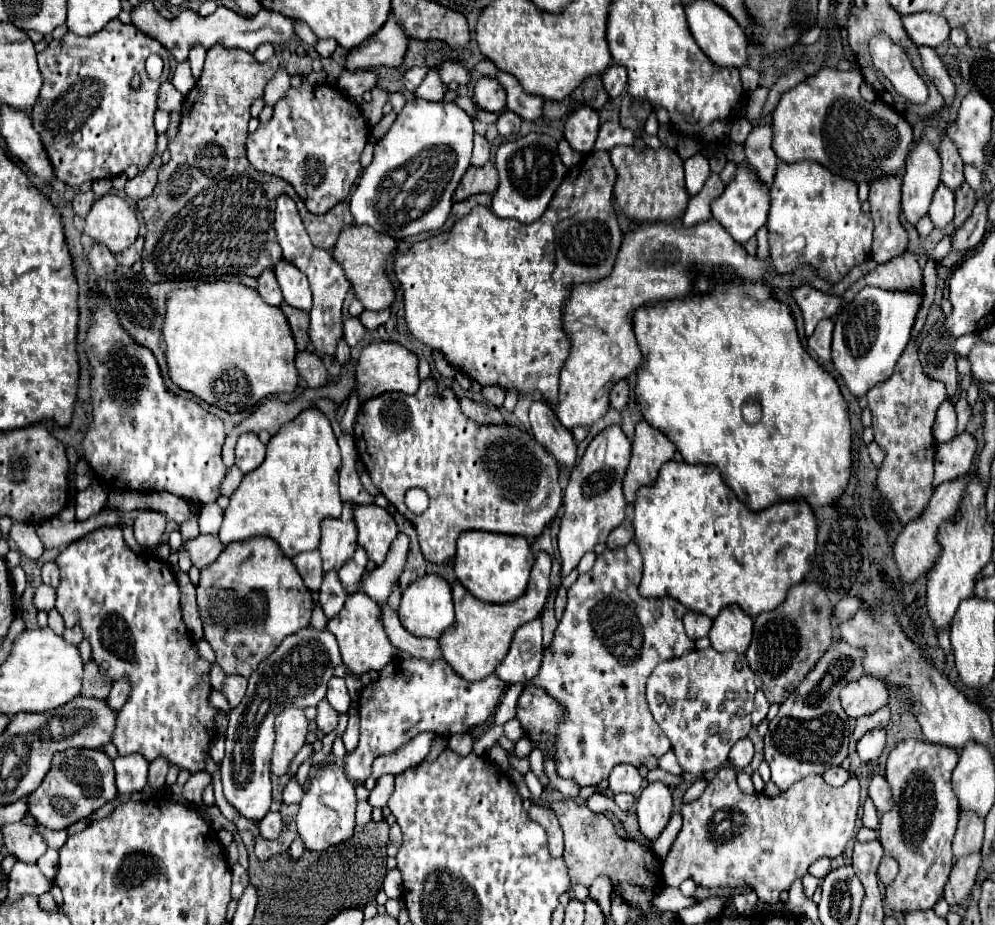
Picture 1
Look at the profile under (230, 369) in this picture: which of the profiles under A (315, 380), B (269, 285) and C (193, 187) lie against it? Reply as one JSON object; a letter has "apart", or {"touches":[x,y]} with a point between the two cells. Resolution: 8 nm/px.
{"A":{"touches":[296,367]},"B":{"touches":[264,300]},"C":{"touches":[216,280]}}

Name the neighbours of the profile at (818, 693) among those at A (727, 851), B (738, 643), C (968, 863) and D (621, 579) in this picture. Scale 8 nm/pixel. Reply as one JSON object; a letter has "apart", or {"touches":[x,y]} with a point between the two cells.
{"A":{"touches":[800,779]},"B":"apart","C":"apart","D":"apart"}

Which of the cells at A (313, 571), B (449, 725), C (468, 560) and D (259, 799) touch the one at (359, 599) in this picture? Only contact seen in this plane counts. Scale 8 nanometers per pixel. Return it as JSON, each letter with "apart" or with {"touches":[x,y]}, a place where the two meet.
{"A":"apart","B":{"touches":[386,664]},"C":"apart","D":{"touches":[336,643]}}

